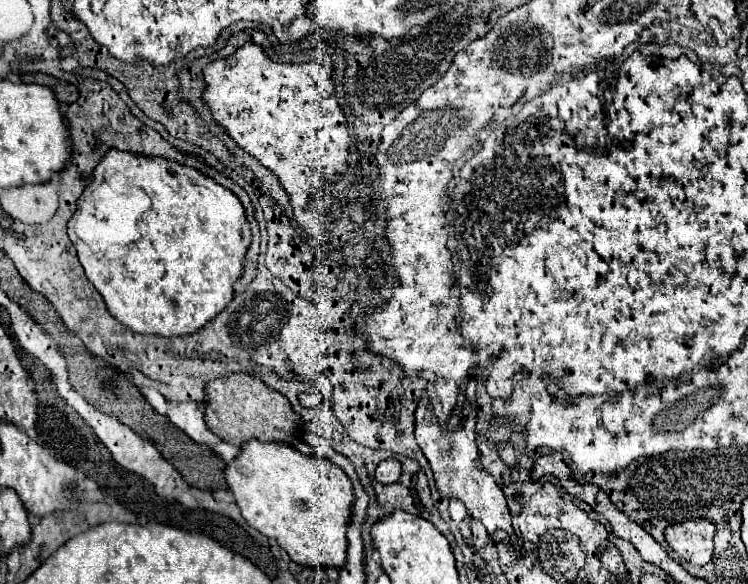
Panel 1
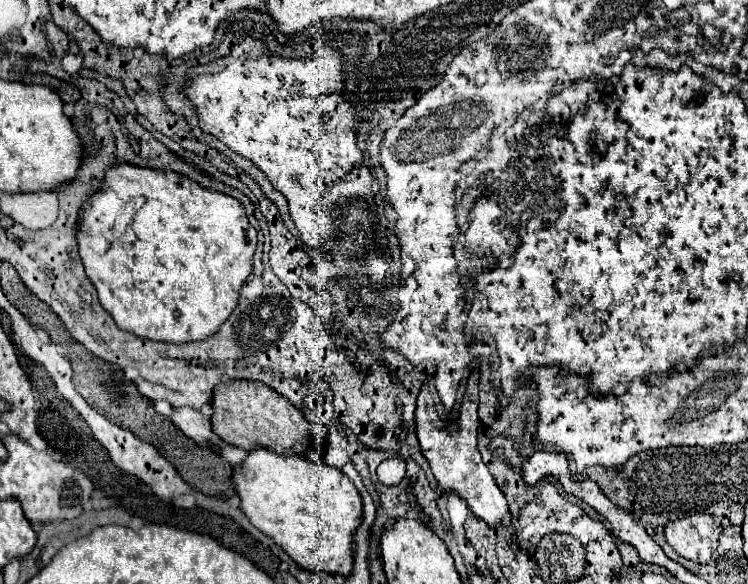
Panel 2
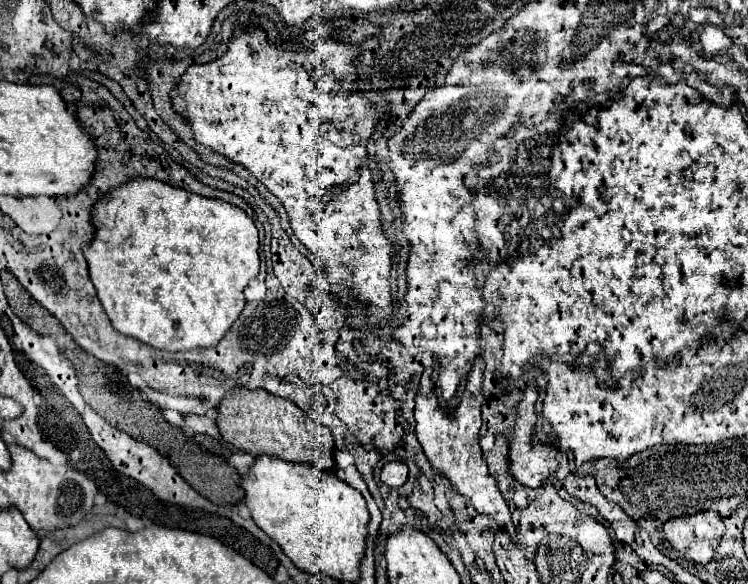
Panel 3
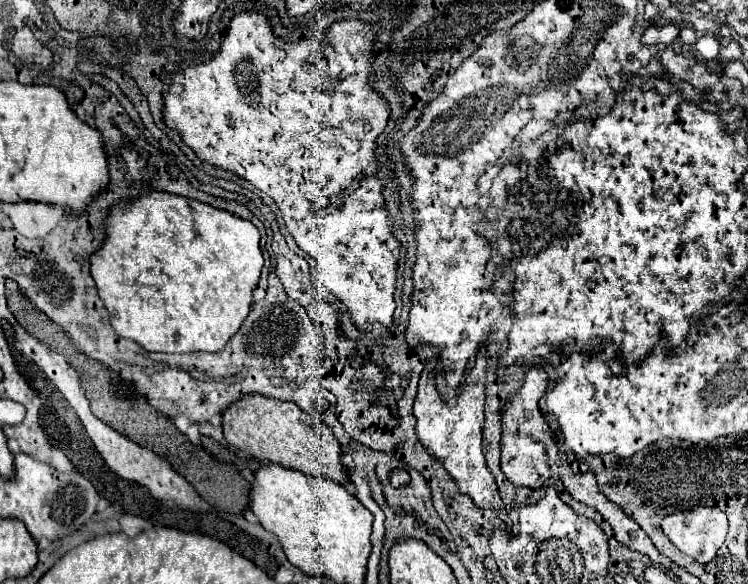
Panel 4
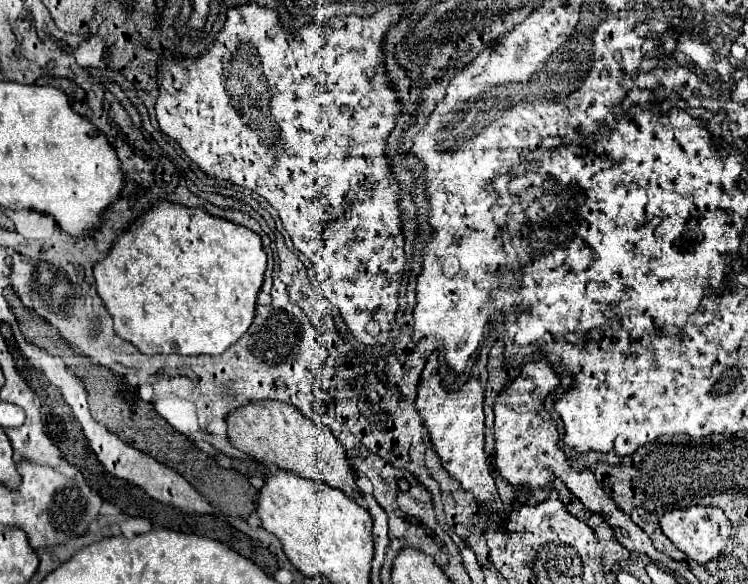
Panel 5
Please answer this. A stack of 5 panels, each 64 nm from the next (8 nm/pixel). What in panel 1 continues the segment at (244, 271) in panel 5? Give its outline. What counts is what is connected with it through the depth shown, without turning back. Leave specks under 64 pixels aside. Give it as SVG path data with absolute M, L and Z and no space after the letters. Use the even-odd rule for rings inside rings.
M110 150L106 154L104 162L100 162L96 166L96 170L92 174L92 182L88 184L88 188L80 196L80 204L78 204L72 220L68 222L68 236L70 236L72 244L78 250L78 258L80 258L80 264L84 266L84 270L86 270L86 278L102 294L108 312L120 324L130 328L132 332L154 334L154 336L164 336L164 338L196 334L200 328L204 328L208 322L212 322L232 302L234 282L240 280L240 276L244 274L244 256L246 256L246 252L250 248L250 242L252 242L252 232L250 232L250 224L244 216L244 206L240 204L240 200L230 190L216 184L212 178L206 178L198 170L180 166L172 160L130 156L130 152L118 152L118 150Z

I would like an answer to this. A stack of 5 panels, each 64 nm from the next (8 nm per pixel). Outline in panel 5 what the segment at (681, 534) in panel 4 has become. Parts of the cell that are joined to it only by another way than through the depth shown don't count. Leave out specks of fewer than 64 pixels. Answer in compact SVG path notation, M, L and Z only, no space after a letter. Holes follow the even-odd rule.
M690 506L670 510L660 518L660 528L688 558L692 558L698 564L706 564L708 560L718 556L724 550L732 532L732 524L726 518L726 514L714 506Z

